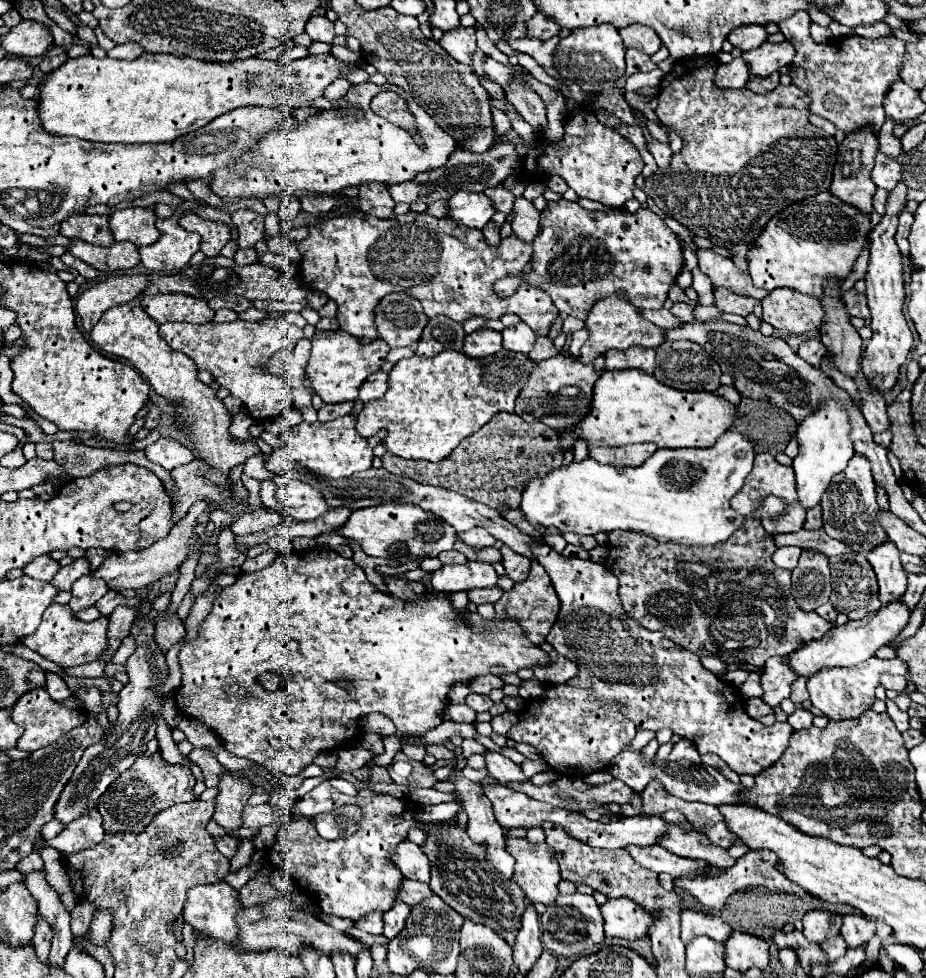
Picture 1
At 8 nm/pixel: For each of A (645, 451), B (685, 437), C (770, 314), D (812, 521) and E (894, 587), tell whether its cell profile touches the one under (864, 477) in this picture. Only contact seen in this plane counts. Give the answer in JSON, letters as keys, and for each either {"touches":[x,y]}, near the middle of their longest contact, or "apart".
{"A":"apart","B":"apart","C":"apart","D":{"touches":[822,515]},"E":{"touches":[876,545]}}

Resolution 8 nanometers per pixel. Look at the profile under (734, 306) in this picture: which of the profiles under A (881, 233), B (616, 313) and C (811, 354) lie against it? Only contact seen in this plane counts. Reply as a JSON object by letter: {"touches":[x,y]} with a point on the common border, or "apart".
{"A":"apart","B":"apart","C":"apart"}

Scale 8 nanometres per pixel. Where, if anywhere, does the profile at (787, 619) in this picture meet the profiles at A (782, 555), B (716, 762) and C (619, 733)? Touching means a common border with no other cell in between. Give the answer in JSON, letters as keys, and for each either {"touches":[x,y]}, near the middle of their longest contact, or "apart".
{"A":{"touches":[778,565]},"B":"apart","C":{"touches":[639,622]}}

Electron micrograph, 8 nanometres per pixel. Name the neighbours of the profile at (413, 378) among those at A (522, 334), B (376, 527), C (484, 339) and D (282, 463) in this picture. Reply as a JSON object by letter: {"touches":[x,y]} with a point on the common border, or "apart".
{"A":{"touches":[515,352]},"B":"apart","C":{"touches":[480,357]},"D":{"touches":[369,436]}}

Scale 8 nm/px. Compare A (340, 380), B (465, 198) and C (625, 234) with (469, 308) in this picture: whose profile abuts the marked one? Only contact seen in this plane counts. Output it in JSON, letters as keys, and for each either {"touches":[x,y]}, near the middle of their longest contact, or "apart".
{"A":{"touches":[356,336]},"B":{"touches":[462,224]},"C":{"touches":[549,297]}}

